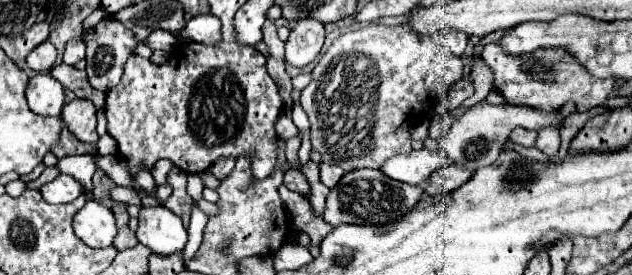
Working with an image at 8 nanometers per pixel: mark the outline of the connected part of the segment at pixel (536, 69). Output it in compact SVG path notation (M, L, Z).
M488 44L482 50L484 62L496 72L494 88L506 98L510 104L526 104L542 110L554 110L562 108L568 100L576 102L576 110L584 112L594 106L600 106L608 100L610 92L614 90L616 78L596 78L578 64L578 58L574 58L564 48L538 48L530 54L510 56L502 52L496 44Z

